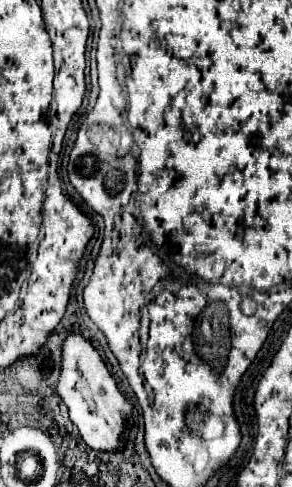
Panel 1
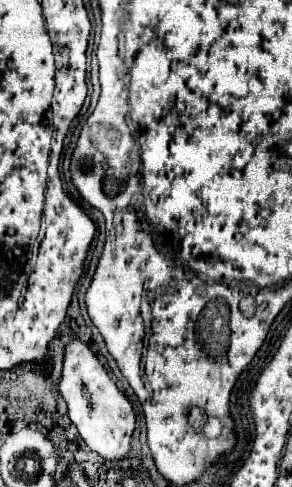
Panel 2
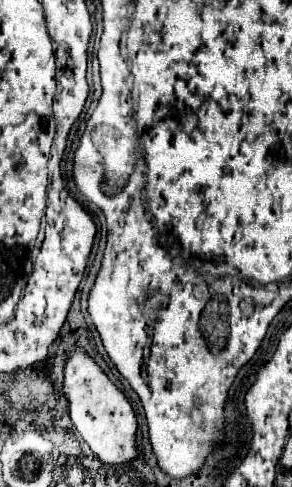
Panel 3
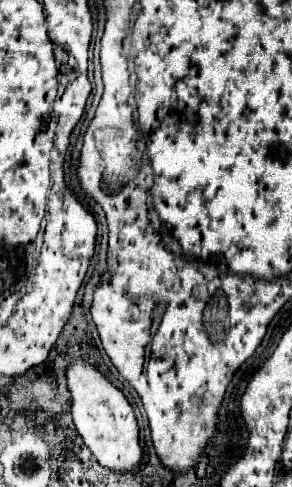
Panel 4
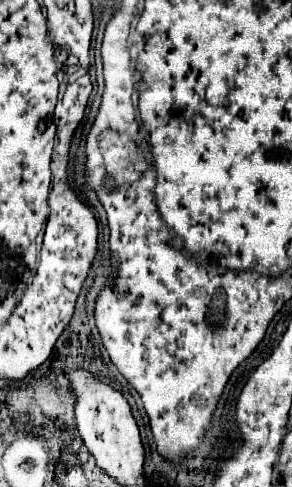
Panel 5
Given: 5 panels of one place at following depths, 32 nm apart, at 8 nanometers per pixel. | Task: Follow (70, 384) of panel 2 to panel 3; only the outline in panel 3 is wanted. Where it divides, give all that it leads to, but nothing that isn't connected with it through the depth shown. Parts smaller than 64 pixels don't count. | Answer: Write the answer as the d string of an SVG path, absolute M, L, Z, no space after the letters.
M74 350L66 362L64 394L70 402L70 418L76 430L102 464L124 466L138 458L136 414L126 396L110 382L110 378L84 350Z

